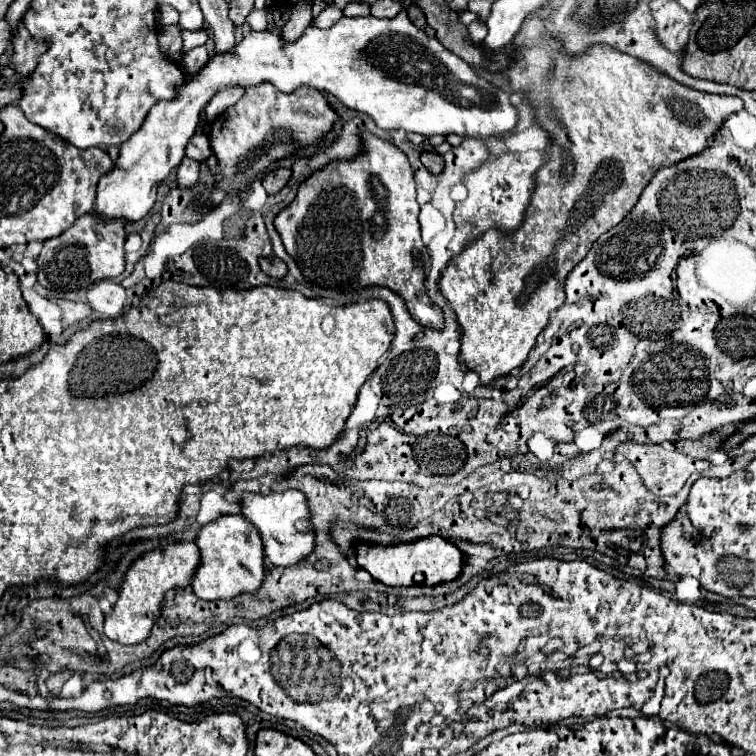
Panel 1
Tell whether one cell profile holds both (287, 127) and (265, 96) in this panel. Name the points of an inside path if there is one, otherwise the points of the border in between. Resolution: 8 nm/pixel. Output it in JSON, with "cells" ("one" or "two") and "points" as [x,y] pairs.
{"cells":"one","points":[[279,119]]}

